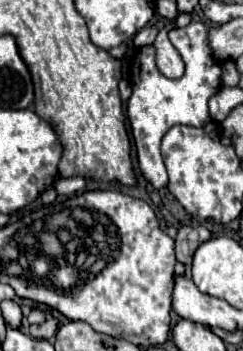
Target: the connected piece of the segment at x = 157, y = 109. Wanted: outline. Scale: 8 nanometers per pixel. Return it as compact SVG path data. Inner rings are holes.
M189 23L185 29L175 29L175 35L181 35L175 39L183 63L185 63L185 75L181 79L167 79L159 73L155 65L155 49L153 47L141 47L129 69L129 81L133 87L133 93L127 101L127 117L131 125L131 133L137 145L137 157L139 167L149 183L153 187L167 187L167 171L163 165L163 157L159 151L161 137L167 129L177 125L179 121L197 121L197 127L203 127L211 121L207 101L211 95L215 95L221 87L221 63L217 57L213 57L209 39L207 39L207 27L203 23Z

